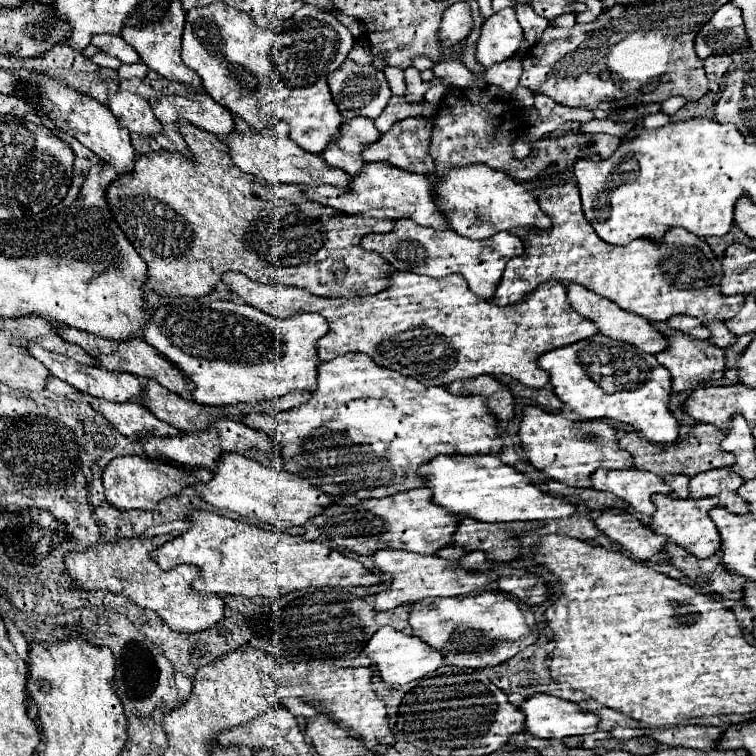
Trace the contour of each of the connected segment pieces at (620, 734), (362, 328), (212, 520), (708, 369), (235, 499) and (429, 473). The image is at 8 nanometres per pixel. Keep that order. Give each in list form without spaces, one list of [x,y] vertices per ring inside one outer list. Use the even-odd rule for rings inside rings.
[[[617,726],[616,728],[613,728],[609,733],[613,738],[617,740],[629,740],[630,738],[645,736],[645,730],[648,729],[632,729]]]
[[[224,272],[222,282],[230,286],[234,294],[238,294],[246,304],[272,314],[276,318],[290,318],[300,312],[316,312],[328,320],[328,334],[316,342],[318,358],[332,360],[346,352],[364,352],[368,354],[378,366],[396,370],[404,376],[412,376],[418,382],[426,386],[446,386],[454,380],[462,378],[474,378],[480,374],[500,376],[506,374],[524,386],[530,388],[542,388],[548,382],[548,374],[536,366],[536,358],[552,348],[566,346],[584,338],[590,338],[598,334],[598,328],[588,318],[580,316],[566,300],[566,284],[558,280],[548,280],[540,284],[532,294],[524,294],[520,302],[508,304],[508,306],[496,306],[488,302],[486,298],[480,298],[468,290],[468,284],[464,282],[464,276],[450,274],[444,278],[428,278],[418,274],[392,272],[388,274],[390,286],[378,294],[368,296],[356,296],[356,298],[322,298],[314,296],[308,290],[300,290],[294,286],[282,286],[282,284],[258,284],[244,274],[238,272]]]
[[[190,510],[188,520],[192,526],[156,548],[152,552],[152,560],[156,560],[162,570],[170,570],[178,564],[192,564],[200,568],[200,576],[192,582],[192,590],[196,592],[278,598],[302,588],[372,586],[382,582],[380,574],[366,570],[360,562],[346,558],[338,550],[320,542],[306,542],[298,536],[264,530],[204,510]]]
[[[670,334],[668,336],[668,348],[656,356],[656,360],[670,370],[672,374],[672,392],[682,392],[696,388],[696,384],[718,380],[724,374],[724,350],[710,344],[708,340],[696,340],[686,334]]]
[[[232,452],[222,454],[218,466],[212,472],[214,478],[210,482],[192,486],[196,494],[200,494],[214,508],[230,510],[240,516],[272,524],[276,528],[302,526],[312,516],[318,516],[322,508],[332,502],[328,494],[316,490],[308,480],[288,474],[284,470],[258,464],[256,460],[246,458],[242,454],[232,454]]]
[[[456,454],[436,456],[418,470],[426,478],[426,486],[434,492],[432,502],[458,516],[470,516],[480,522],[512,522],[512,520],[556,520],[568,518],[576,508],[548,492],[536,488],[530,478],[512,466],[500,462],[492,454]]]

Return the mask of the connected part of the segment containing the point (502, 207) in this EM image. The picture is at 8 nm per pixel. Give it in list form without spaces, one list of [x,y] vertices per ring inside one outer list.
[[[468,164],[450,168],[448,174],[432,172],[432,198],[440,208],[442,216],[448,220],[450,228],[460,236],[472,240],[486,240],[496,232],[510,230],[516,226],[550,228],[548,216],[540,210],[536,196],[520,182],[512,180],[500,170],[492,170],[488,164]]]

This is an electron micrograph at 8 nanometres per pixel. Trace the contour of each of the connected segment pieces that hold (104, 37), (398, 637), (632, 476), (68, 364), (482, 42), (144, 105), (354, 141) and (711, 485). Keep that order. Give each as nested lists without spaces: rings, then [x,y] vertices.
[[[94,34],[90,44],[96,46],[98,50],[110,54],[110,56],[120,58],[120,60],[126,62],[126,64],[140,62],[140,56],[136,54],[136,50],[132,50],[132,46],[128,46],[128,44],[124,42],[124,38],[120,38],[120,36],[112,36],[112,34]]]
[[[390,626],[380,628],[364,646],[364,656],[370,658],[376,668],[380,670],[380,678],[388,686],[404,686],[416,678],[424,678],[426,674],[434,672],[442,666],[442,652],[430,648],[426,642],[422,642],[416,636],[408,636],[404,632],[398,632]]]
[[[598,468],[592,478],[592,488],[596,490],[606,490],[612,492],[614,496],[622,498],[628,502],[636,512],[642,514],[654,514],[654,504],[650,502],[650,496],[660,492],[660,494],[670,494],[672,488],[656,474],[646,472],[646,470],[604,470]]]
[[[26,342],[26,348],[36,360],[40,360],[48,368],[50,376],[68,382],[76,390],[82,390],[82,392],[88,392],[92,396],[100,396],[100,398],[106,398],[106,400],[112,400],[112,402],[128,402],[132,398],[142,396],[142,384],[140,384],[138,376],[132,376],[128,372],[112,372],[112,370],[106,370],[98,364],[96,366],[84,366],[84,364],[78,364],[76,360],[72,360],[72,358],[68,360],[68,356],[64,356],[64,354],[42,350],[42,346],[34,344],[34,342]]]
[[[504,8],[484,20],[476,42],[476,60],[482,66],[508,60],[518,50],[522,38],[524,34],[516,20],[514,8]]]
[[[108,90],[108,106],[112,114],[130,130],[142,136],[154,136],[162,130],[148,100],[128,90]]]
[[[352,118],[342,122],[340,126],[340,138],[328,146],[328,150],[322,150],[320,156],[332,166],[340,168],[346,174],[356,174],[364,160],[360,156],[362,148],[366,144],[372,144],[380,138],[380,132],[374,128],[374,122],[370,118]]]
[[[714,468],[690,478],[690,496],[692,498],[706,498],[716,496],[720,504],[734,514],[748,514],[748,504],[736,494],[744,480],[734,474],[730,468]]]

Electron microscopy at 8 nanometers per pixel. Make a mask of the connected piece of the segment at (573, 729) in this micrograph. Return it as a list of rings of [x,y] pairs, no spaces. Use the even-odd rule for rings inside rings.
[[[534,694],[526,698],[520,710],[526,716],[526,722],[524,722],[526,730],[538,738],[566,738],[566,736],[576,736],[576,734],[592,734],[596,732],[596,724],[598,724],[598,718],[592,712],[582,710],[574,702],[560,700],[548,694]]]

